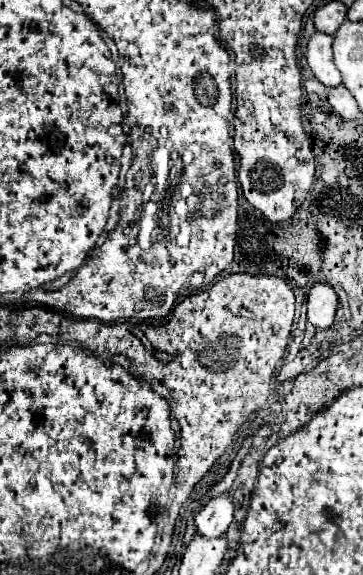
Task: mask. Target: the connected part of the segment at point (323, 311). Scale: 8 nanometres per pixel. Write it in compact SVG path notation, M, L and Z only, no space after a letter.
M315 282L307 296L307 320L315 328L329 328L335 320L337 294L327 282Z

